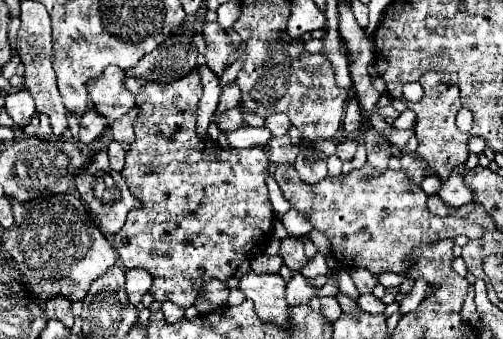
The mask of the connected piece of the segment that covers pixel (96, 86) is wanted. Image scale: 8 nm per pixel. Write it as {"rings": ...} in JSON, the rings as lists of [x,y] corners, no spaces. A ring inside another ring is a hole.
{"rings":[[[107,67],[99,79],[87,83],[89,99],[95,103],[95,111],[109,121],[119,119],[131,107],[135,107],[135,97],[123,85],[123,71],[119,67]]]}

